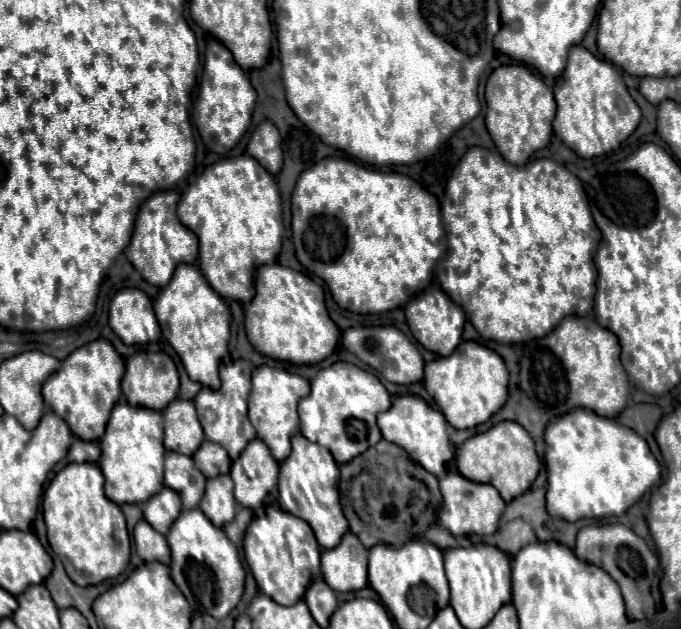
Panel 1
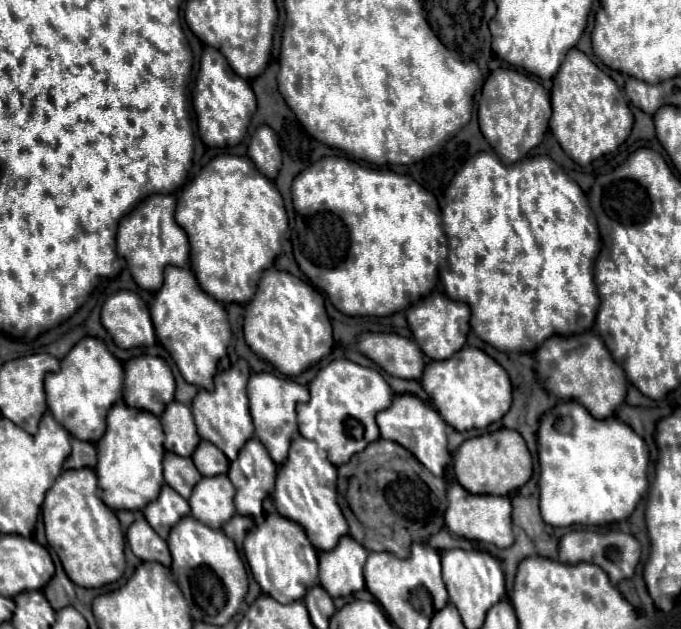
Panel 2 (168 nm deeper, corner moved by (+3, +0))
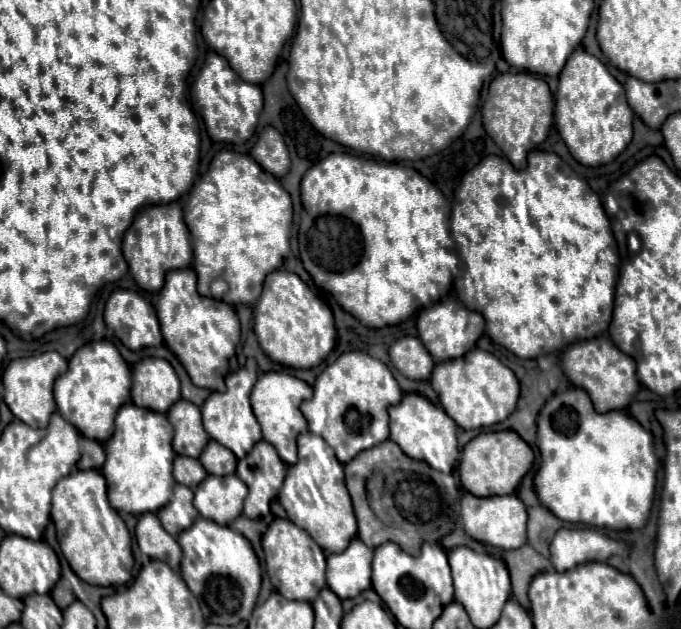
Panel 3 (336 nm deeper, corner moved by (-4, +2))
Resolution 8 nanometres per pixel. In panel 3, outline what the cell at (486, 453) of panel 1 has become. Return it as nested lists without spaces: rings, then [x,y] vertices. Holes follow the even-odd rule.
[[[494,431],[480,433],[470,443],[466,443],[460,459],[460,481],[472,495],[510,495],[520,485],[522,477],[530,471],[534,463],[532,447],[516,431]]]

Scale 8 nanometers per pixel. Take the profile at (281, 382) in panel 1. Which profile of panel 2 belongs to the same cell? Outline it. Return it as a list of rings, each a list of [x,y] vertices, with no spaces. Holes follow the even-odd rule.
[[[253,373],[249,379],[249,385],[247,385],[247,395],[249,411],[253,417],[253,425],[255,425],[255,437],[267,447],[273,461],[277,465],[281,465],[287,457],[291,437],[297,431],[295,405],[299,401],[309,401],[309,389],[291,379],[277,377],[273,373]]]

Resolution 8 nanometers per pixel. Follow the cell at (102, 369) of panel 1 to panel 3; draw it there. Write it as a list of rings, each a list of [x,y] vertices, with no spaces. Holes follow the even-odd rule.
[[[92,341],[82,345],[70,359],[68,371],[54,383],[54,401],[58,413],[70,421],[84,437],[100,443],[112,437],[112,423],[116,411],[130,401],[132,375],[128,363],[110,341]]]

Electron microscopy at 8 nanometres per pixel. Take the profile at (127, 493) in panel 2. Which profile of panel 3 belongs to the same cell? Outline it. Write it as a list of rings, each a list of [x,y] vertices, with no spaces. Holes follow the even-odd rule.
[[[126,403],[120,407],[116,415],[116,431],[104,443],[106,463],[102,473],[108,483],[108,499],[116,511],[126,513],[156,513],[168,499],[172,499],[172,425],[166,415],[136,407],[134,403]]]

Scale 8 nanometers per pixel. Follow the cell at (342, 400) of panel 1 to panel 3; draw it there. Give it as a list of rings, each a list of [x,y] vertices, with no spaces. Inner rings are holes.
[[[348,351],[318,375],[314,383],[314,397],[304,401],[300,411],[304,411],[308,429],[314,435],[320,435],[334,449],[340,463],[348,463],[360,451],[388,439],[386,409],[392,403],[400,403],[400,399],[402,389],[382,361],[362,351]]]

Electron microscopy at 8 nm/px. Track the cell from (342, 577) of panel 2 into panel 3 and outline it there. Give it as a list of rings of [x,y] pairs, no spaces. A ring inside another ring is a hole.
[[[358,537],[342,553],[330,553],[326,557],[326,583],[340,597],[358,597],[364,589],[370,587],[370,563],[374,551],[366,547]]]

